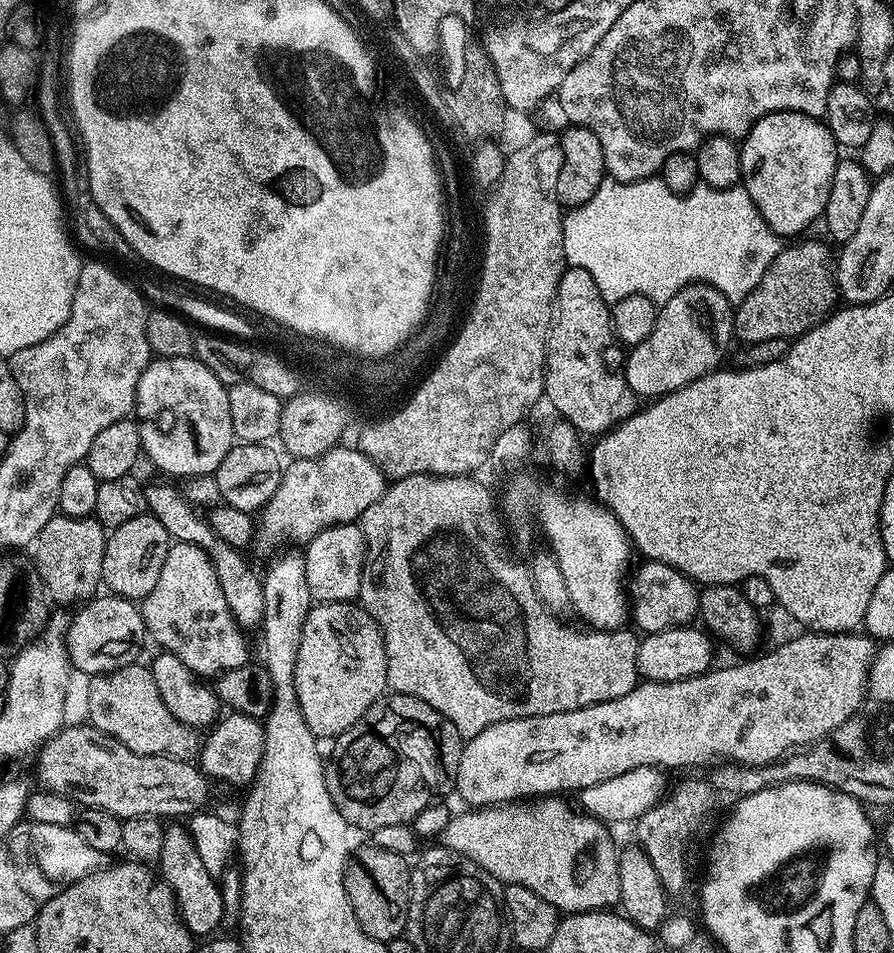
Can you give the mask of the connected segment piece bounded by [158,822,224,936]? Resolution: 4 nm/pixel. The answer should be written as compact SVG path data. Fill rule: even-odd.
M172 822L165 827L158 872L161 879L171 886L180 911L180 919L194 936L206 936L213 933L210 931L221 927L224 914L221 885L206 870L194 844L194 838L183 823Z

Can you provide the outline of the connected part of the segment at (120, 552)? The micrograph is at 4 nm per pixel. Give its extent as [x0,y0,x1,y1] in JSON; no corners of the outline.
[102,514,174,602]

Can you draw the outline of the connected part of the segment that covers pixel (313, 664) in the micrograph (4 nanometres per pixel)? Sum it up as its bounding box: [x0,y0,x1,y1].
[294,602,389,738]

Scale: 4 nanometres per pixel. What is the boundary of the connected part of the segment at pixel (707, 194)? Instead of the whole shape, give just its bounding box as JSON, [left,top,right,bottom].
[564,178,781,306]

